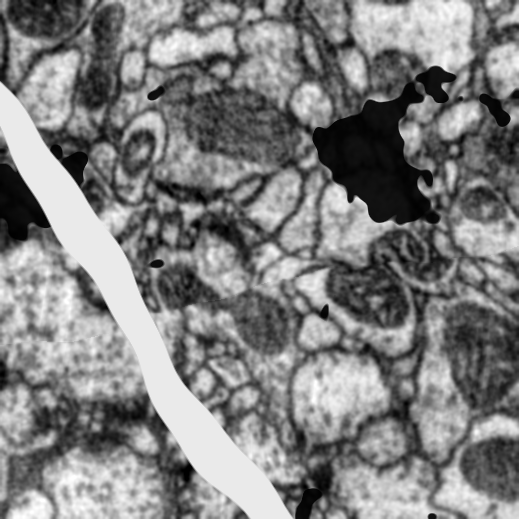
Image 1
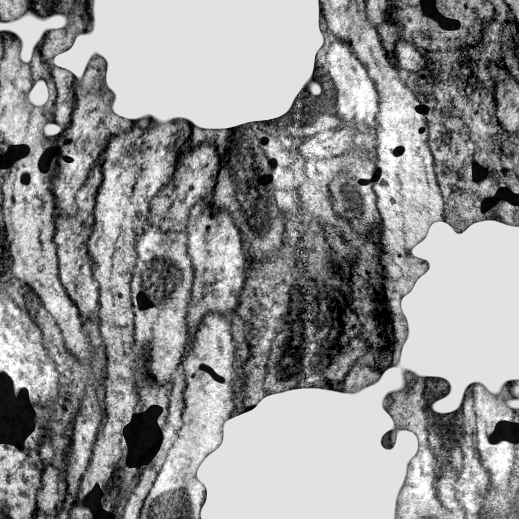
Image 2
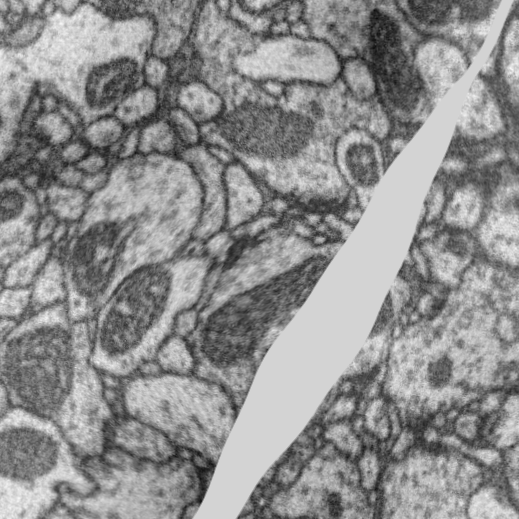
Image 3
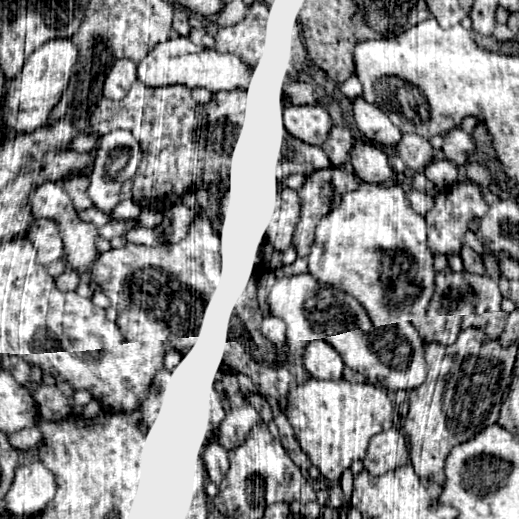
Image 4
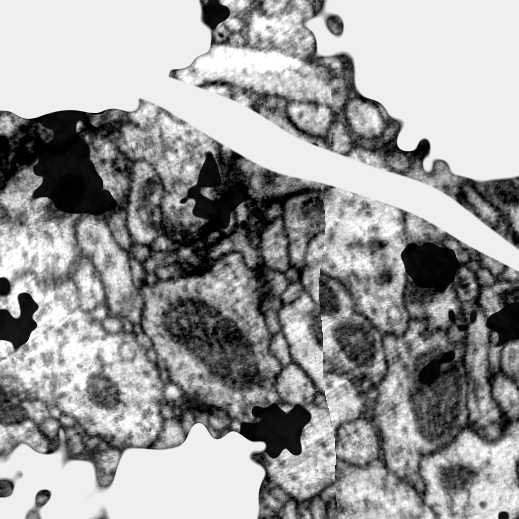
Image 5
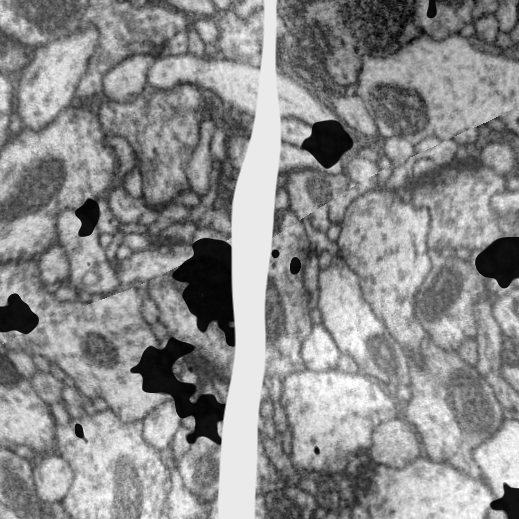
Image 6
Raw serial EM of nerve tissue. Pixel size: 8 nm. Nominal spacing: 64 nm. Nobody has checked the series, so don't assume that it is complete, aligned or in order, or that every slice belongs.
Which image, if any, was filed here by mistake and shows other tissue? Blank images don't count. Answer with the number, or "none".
2

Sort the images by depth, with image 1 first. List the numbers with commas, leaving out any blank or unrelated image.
1, 3, 4, 5, 6

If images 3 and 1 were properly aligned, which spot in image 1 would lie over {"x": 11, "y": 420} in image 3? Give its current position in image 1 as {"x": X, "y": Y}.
{"x": 515, "y": 427}

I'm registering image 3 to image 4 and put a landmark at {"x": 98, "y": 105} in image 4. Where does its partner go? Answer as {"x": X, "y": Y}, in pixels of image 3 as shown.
{"x": 379, "y": 102}

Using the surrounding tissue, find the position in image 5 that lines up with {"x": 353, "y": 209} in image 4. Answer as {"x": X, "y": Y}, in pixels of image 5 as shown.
{"x": 333, "y": 193}

